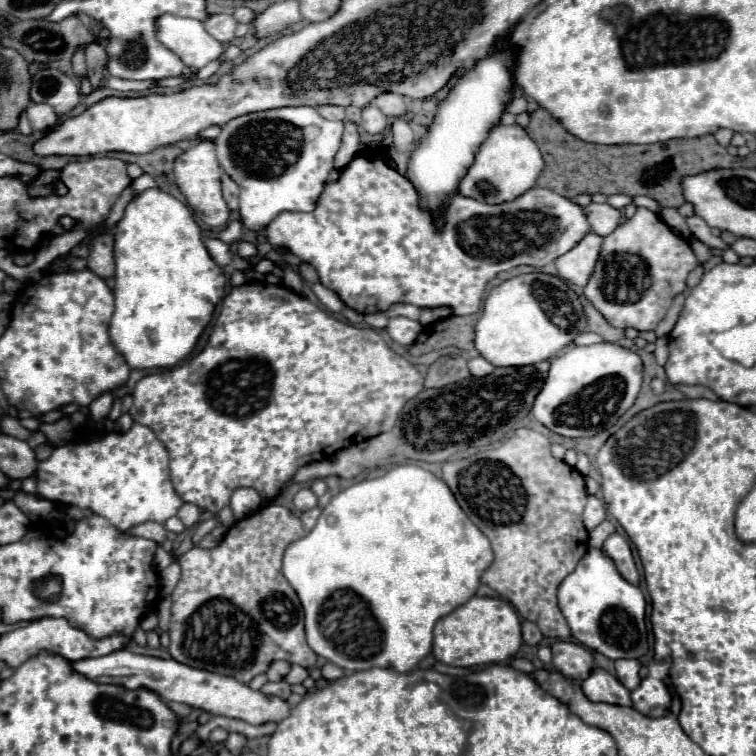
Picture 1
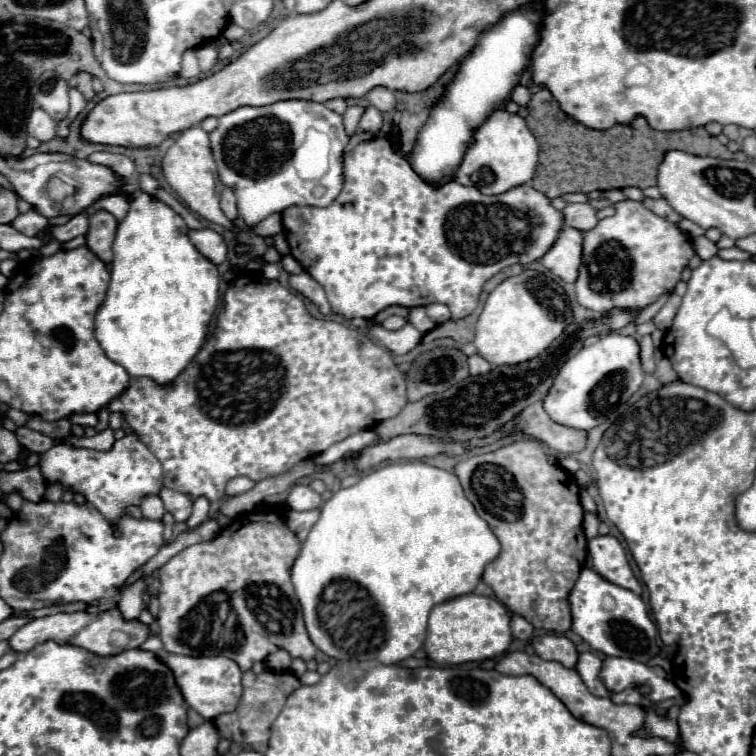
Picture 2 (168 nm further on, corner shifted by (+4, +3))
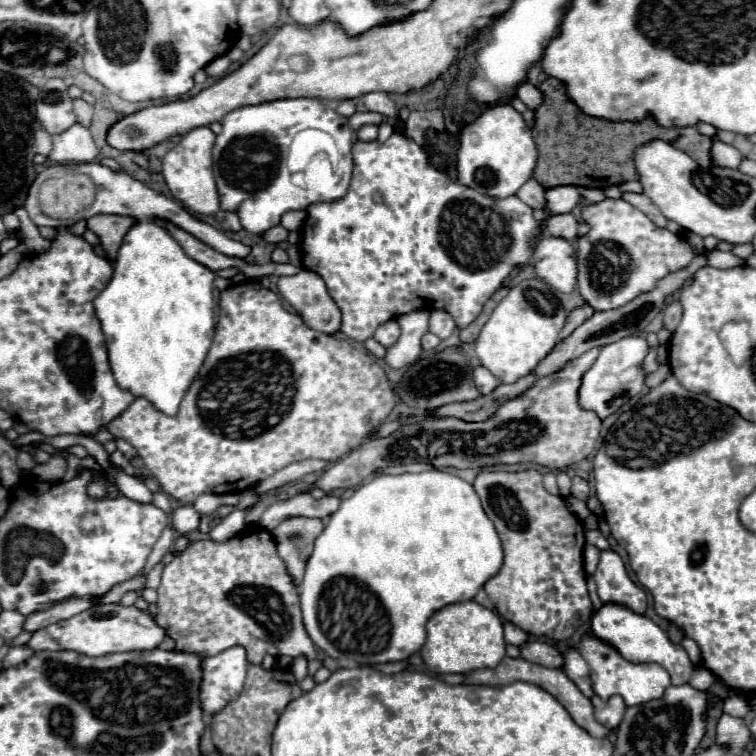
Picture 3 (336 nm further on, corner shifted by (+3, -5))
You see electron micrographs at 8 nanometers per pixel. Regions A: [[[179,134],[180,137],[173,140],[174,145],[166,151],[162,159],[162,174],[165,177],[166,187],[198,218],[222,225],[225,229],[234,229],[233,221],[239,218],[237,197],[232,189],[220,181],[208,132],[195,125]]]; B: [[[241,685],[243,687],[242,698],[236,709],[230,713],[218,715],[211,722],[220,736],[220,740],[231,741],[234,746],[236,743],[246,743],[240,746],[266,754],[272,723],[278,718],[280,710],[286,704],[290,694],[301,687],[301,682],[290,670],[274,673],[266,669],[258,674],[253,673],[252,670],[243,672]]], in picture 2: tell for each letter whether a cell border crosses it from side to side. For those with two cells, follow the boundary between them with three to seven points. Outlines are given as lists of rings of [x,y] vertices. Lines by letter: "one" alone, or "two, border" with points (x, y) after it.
A: two, border (224, 186), (221, 190), (218, 204), (223, 214), (232, 222)
B: one

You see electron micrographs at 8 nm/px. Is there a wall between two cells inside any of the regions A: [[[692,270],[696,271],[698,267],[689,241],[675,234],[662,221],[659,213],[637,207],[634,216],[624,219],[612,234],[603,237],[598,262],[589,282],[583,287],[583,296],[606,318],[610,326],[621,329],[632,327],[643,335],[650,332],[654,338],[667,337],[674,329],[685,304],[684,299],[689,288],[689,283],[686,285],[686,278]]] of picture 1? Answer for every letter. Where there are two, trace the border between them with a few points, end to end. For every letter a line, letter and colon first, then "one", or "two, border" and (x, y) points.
A: two, border (685, 294), (683, 292), (678, 293), (673, 298), (667, 312), (655, 327), (653, 335)

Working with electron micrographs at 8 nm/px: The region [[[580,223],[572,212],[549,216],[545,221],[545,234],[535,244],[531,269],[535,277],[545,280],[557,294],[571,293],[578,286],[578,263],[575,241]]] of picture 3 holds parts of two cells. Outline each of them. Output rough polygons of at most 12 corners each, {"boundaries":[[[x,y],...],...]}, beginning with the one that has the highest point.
{"boundaries":[[[572,212],[549,216],[545,233],[575,242],[580,223]],[[543,234],[531,269],[557,294],[578,286],[575,242]]]}

